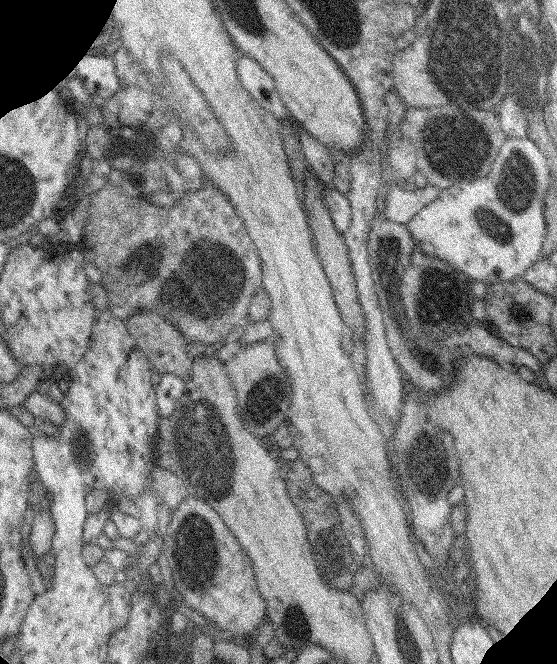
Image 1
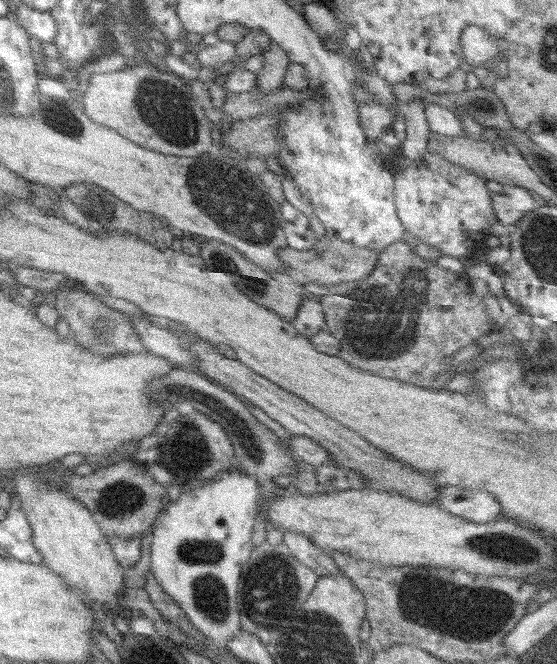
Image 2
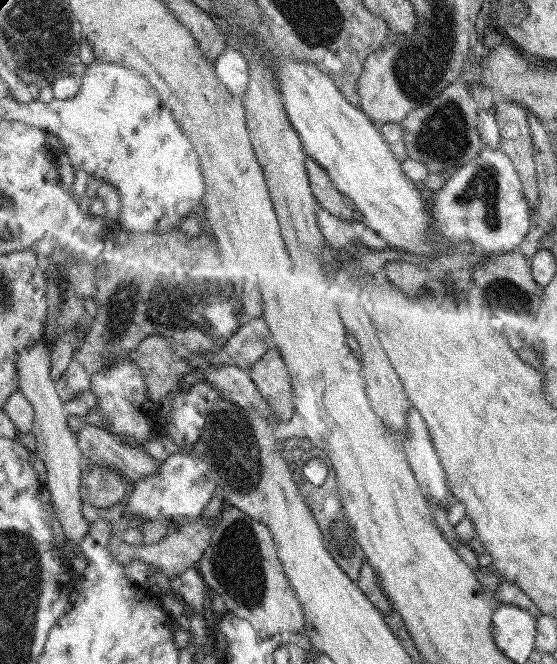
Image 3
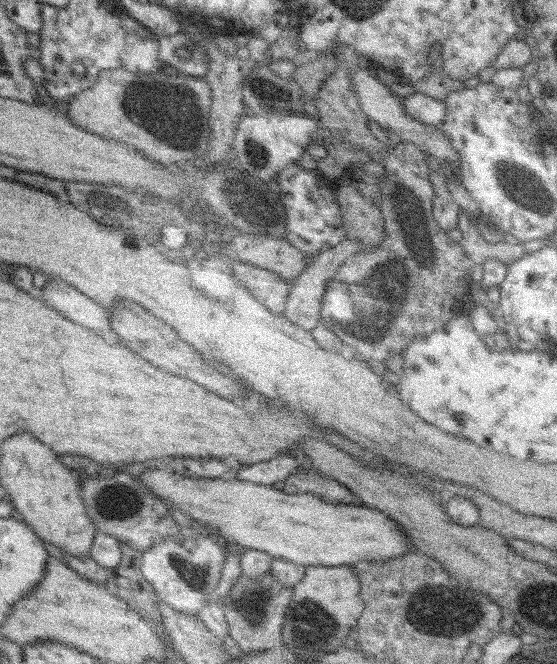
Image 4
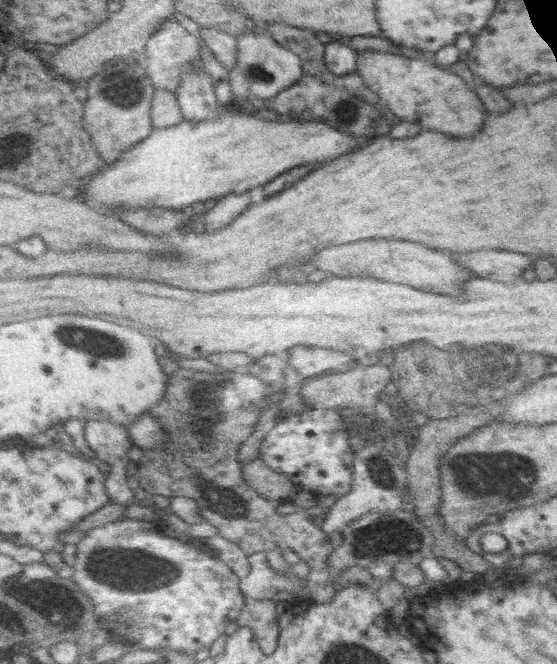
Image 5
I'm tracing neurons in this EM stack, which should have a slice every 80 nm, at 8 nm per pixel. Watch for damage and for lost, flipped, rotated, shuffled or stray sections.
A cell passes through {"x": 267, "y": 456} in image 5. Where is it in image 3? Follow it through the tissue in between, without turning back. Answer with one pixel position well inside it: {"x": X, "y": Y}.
{"x": 190, "y": 406}

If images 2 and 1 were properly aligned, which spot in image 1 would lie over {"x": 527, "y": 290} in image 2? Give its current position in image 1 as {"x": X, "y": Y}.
{"x": 55, "y": 187}

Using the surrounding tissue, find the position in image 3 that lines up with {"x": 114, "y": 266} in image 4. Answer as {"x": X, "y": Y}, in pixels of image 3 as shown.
{"x": 378, "y": 487}

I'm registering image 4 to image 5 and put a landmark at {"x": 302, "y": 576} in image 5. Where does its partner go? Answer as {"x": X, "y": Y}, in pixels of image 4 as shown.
{"x": 366, "y": 95}

